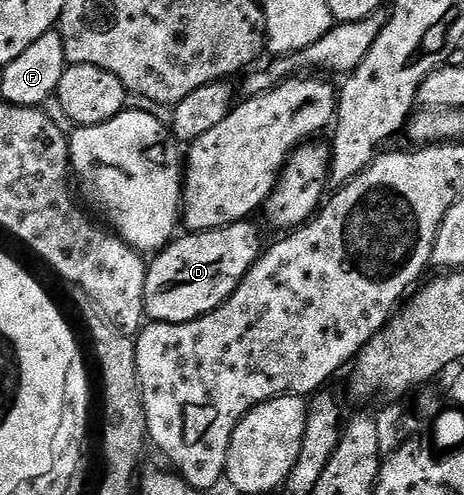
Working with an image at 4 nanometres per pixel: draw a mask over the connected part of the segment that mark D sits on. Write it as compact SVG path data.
M254 220L183 235L183 238L175 237L149 259L144 304L150 322L167 322L175 326L220 308L220 304L224 304L224 300L228 300L228 296L240 288L244 276L248 276L264 249L262 230Z

